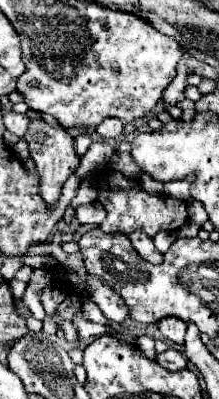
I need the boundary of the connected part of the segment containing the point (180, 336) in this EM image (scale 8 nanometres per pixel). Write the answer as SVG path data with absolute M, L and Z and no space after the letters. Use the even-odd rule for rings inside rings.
M167 316L163 320L159 320L159 330L165 338L169 338L175 344L183 344L185 342L185 322L175 318L175 316Z

